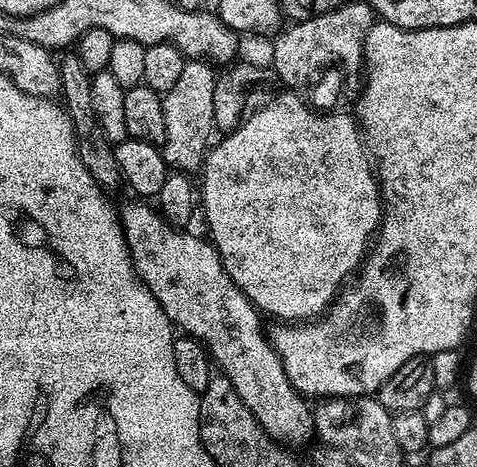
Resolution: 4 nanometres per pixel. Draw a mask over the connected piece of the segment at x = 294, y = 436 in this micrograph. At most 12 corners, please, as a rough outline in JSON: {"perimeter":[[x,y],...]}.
{"perimeter":[[118,210],[131,269],[275,442],[314,410],[211,241]]}

